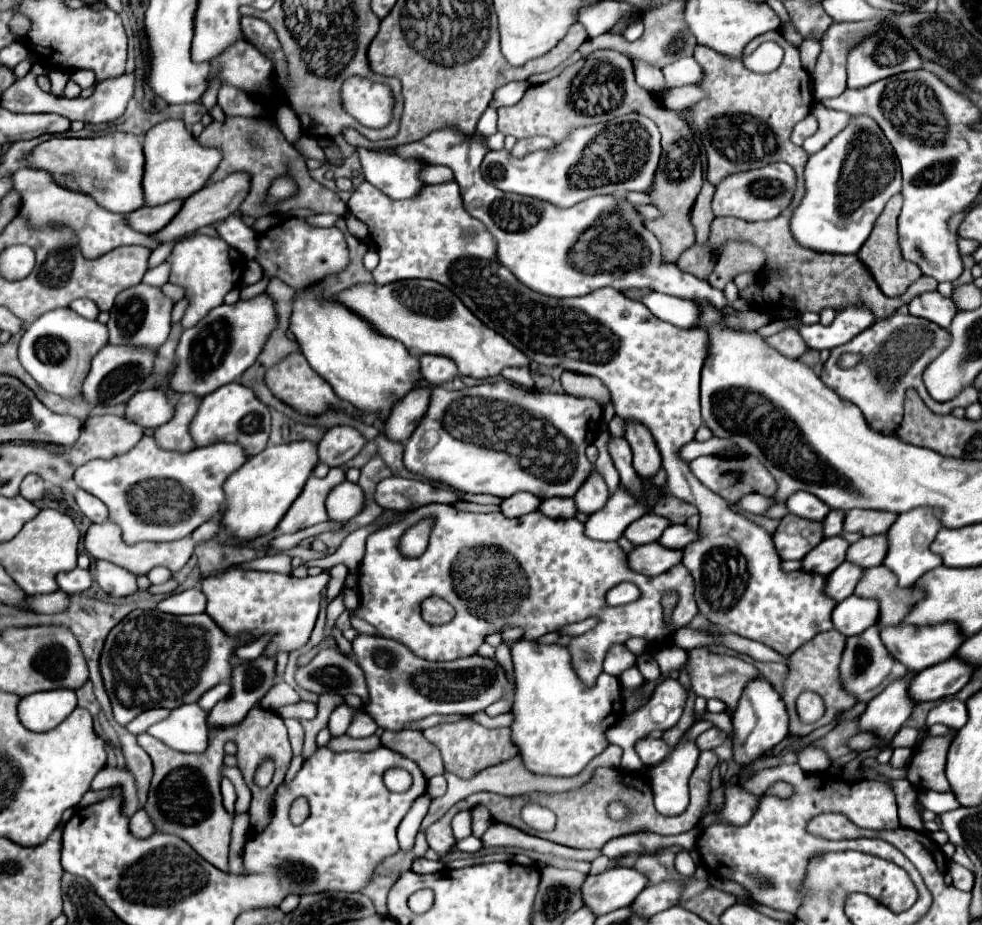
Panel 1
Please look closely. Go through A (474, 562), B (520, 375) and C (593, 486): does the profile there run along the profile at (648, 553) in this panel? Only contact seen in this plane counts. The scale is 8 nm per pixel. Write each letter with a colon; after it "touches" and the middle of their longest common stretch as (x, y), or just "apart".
A: touches (644, 573)
B: apart
C: apart

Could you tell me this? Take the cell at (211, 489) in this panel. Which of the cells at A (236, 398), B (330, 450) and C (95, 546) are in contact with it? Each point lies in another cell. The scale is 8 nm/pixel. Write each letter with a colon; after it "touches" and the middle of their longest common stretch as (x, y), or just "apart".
A: touches (226, 442)
B: apart
C: touches (144, 540)

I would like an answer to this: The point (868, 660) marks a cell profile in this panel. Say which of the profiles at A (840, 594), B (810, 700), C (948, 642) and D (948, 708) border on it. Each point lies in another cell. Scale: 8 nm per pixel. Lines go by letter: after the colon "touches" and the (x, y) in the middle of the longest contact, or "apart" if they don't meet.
A: apart
B: apart
C: touches (890, 652)
D: apart

